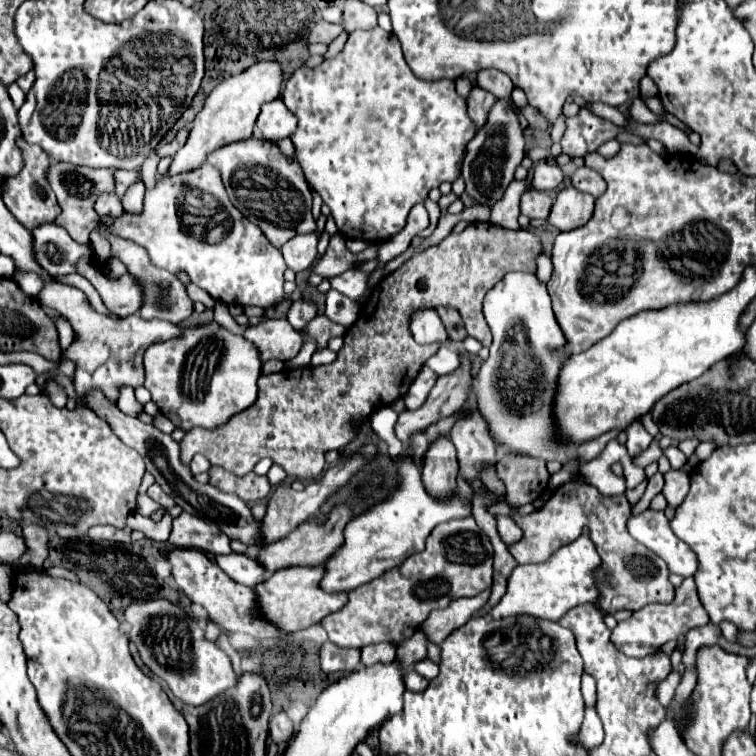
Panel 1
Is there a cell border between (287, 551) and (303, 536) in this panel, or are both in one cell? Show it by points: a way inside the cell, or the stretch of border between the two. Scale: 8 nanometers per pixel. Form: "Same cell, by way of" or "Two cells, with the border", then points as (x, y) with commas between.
Same cell, by way of (297, 544)

